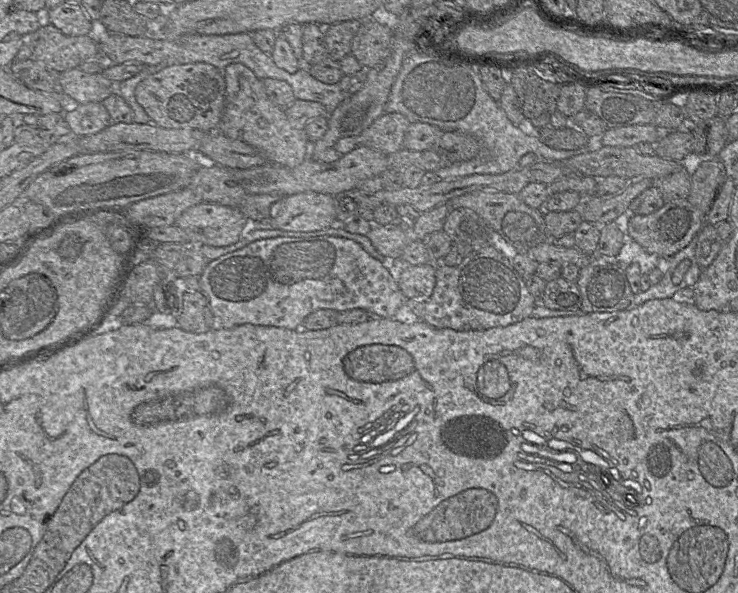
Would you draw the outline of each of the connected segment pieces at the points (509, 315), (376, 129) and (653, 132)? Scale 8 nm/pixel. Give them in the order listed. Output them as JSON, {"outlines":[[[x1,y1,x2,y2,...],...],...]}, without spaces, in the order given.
{"outlines":[[[492,246,473,250,456,266,443,263,436,265,436,284,430,298,424,303,422,321,437,328,451,328,456,331,485,330,507,326,532,316,536,300,529,292,525,280,511,264,511,255,504,254]],[[384,113,359,136,358,143,386,155,404,148,404,136,411,122,400,113]],[[636,124,607,129,601,136,604,146,632,147,641,142,655,144,658,142,658,131,654,124]]]}

